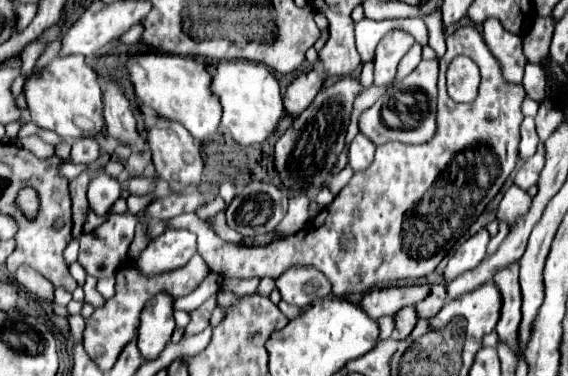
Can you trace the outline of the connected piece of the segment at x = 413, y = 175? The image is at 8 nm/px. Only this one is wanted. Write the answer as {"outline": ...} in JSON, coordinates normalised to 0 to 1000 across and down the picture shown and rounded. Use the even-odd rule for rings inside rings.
{"outline":[[[810,69],[792,96],[785,96],[789,133],[775,160],[775,207],[771,207],[771,293],[768,293],[768,356],[761,372],[739,388],[683,378],[662,394],[658,431],[620,468],[613,495],[588,527],[581,548],[574,548],[549,596],[542,590],[528,617],[507,628],[496,644],[479,644],[472,654],[419,654],[394,644],[363,585],[352,585],[345,569],[320,569],[317,580],[296,585],[296,612],[324,606],[345,617],[349,628],[349,670],[373,723],[391,739],[493,739],[507,713],[549,707],[563,718],[585,755],[585,782],[602,793],[606,782],[644,777],[669,750],[694,745],[732,745],[768,718],[778,686],[792,670],[792,660],[824,617],[824,606],[838,590],[838,580],[852,564],[859,537],[880,511],[894,473],[894,463],[908,441],[908,388],[915,378],[915,330],[923,303],[915,293],[926,245],[919,223],[894,223],[880,197],[880,176],[873,176],[873,154],[859,144],[849,90],[835,69]],[[799,149],[824,149],[845,181],[845,234],[842,261],[824,277],[810,277],[789,261],[785,250],[785,181]]]}

